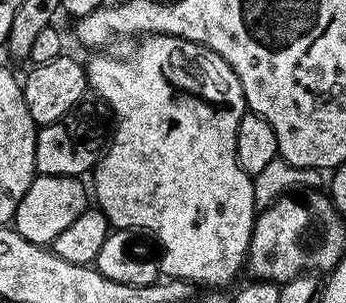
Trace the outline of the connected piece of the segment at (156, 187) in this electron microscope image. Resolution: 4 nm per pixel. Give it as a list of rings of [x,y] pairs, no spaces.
[[[154,34],[145,37],[141,42],[144,43],[133,52],[132,58],[115,58],[114,55],[108,54],[112,52],[96,52],[93,53],[96,55],[90,60],[87,59],[86,62],[91,93],[96,93],[116,113],[116,135],[113,138],[111,135],[106,149],[101,153],[100,161],[94,167],[94,175],[96,174],[95,205],[108,217],[108,221],[113,227],[122,230],[139,230],[151,235],[162,251],[160,268],[167,277],[184,278],[193,284],[201,282],[204,286],[228,286],[239,276],[240,270],[242,274],[245,269],[252,226],[256,223],[258,213],[252,178],[241,168],[236,159],[236,133],[238,124],[246,112],[242,84],[238,80],[234,68],[230,68],[230,64],[226,64],[226,60],[222,60],[222,56],[218,56],[218,52],[205,46],[199,46],[197,42],[175,38],[169,34]]]

